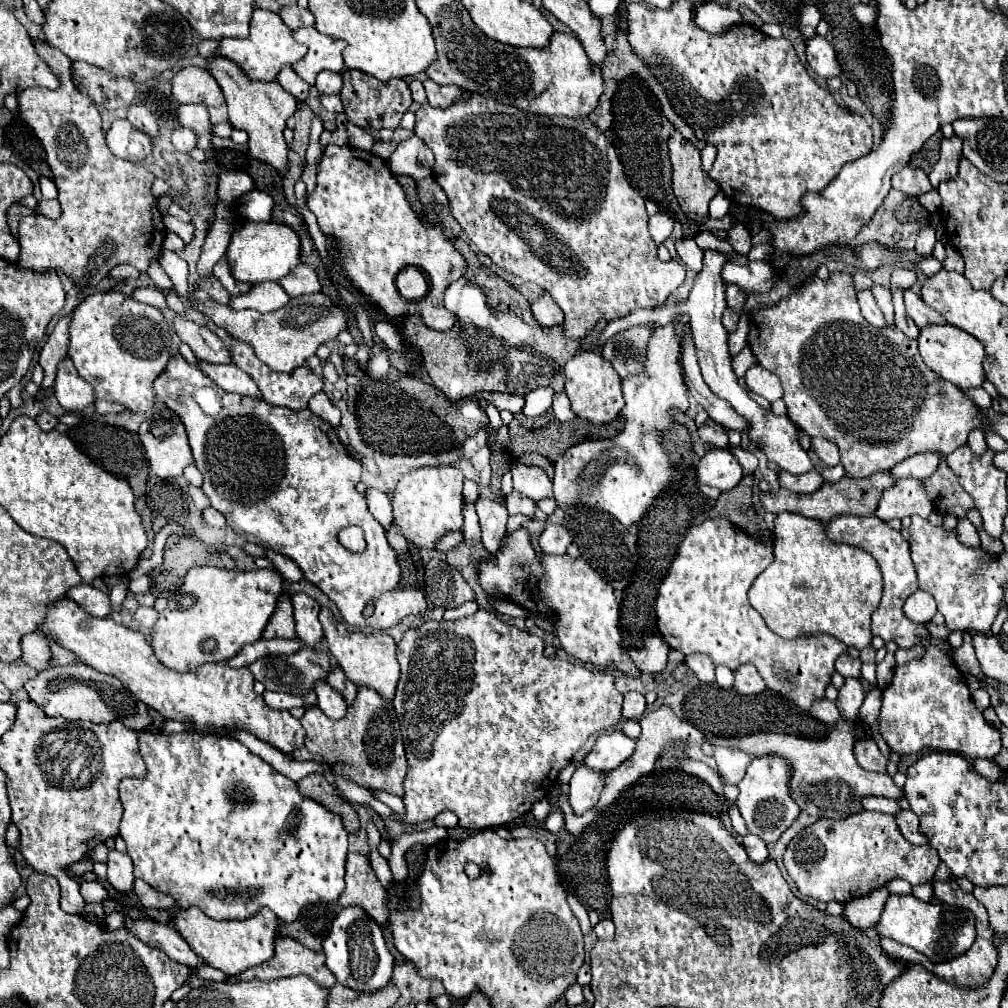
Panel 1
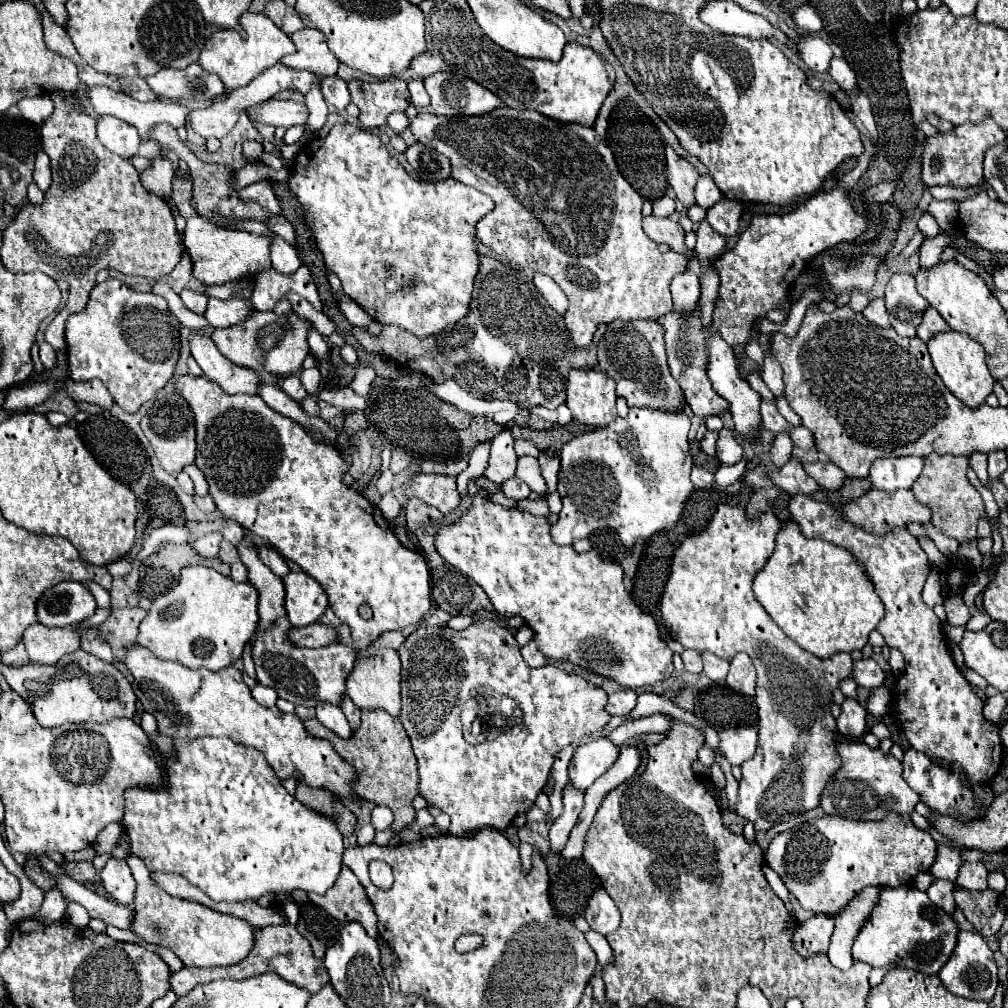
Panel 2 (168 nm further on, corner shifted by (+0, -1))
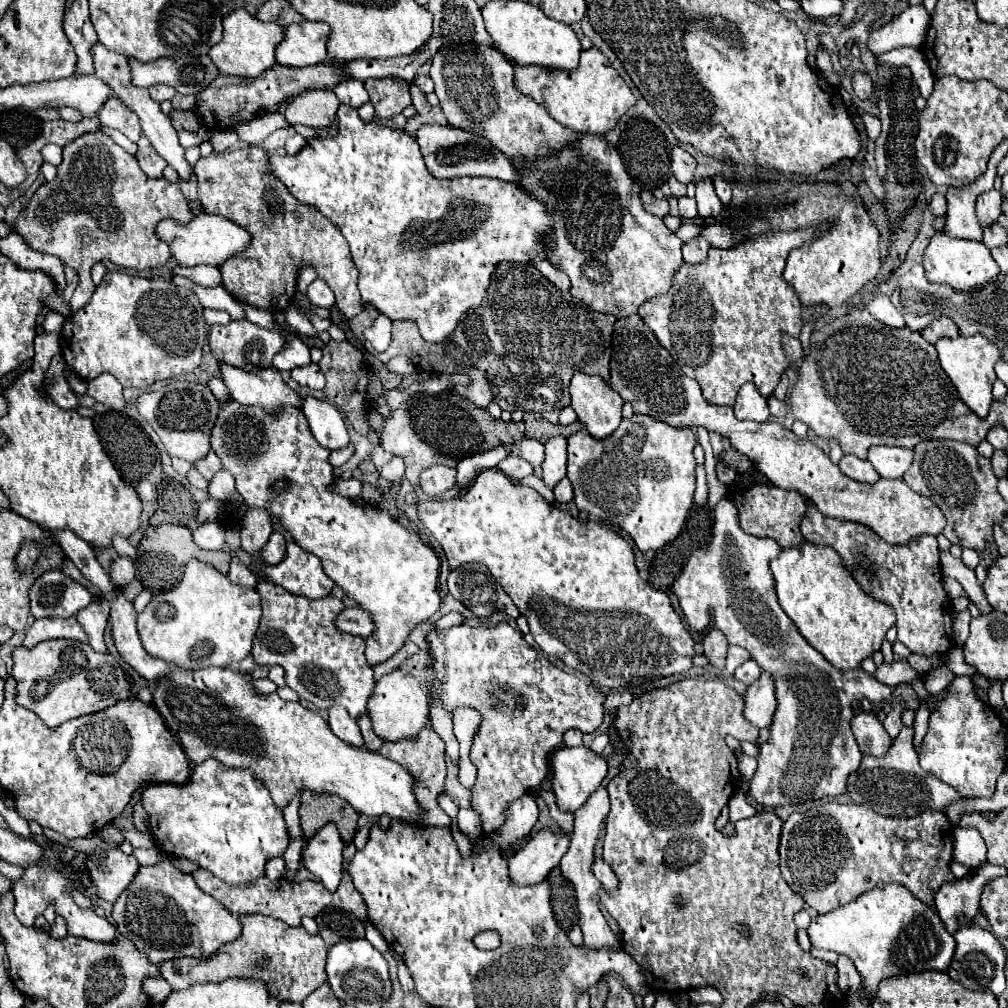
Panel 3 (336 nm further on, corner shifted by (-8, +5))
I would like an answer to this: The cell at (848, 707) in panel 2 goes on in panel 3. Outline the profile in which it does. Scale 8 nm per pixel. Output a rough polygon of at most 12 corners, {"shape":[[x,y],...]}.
{"shape":[[874,713],[856,715],[852,733],[864,755],[882,757],[892,745]]}

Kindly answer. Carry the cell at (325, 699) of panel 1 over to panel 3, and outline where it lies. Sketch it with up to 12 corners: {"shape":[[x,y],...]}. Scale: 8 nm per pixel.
{"shape":[[330,707],[330,729],[344,743],[364,747],[358,723],[344,707]]}

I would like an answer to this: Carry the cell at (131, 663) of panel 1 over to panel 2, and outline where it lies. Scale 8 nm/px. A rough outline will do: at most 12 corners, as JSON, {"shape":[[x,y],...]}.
{"shape":[[128,647],[134,693],[174,739],[230,737],[280,779],[356,799],[352,767],[232,665]]}

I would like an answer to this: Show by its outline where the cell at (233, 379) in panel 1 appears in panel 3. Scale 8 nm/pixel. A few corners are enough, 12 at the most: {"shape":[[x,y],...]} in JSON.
{"shape":[[312,397],[302,411],[322,447],[342,449],[350,443],[338,409]]}

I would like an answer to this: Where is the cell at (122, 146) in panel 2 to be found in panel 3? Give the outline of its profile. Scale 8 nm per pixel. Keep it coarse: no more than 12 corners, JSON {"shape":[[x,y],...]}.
{"shape":[[110,97],[98,113],[108,127],[138,141],[140,121],[120,99]]}

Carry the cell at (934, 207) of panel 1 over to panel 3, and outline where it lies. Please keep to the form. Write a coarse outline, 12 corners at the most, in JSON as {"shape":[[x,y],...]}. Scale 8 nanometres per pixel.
{"shape":[[1000,191],[976,197],[976,215],[982,227],[1000,217]]}

